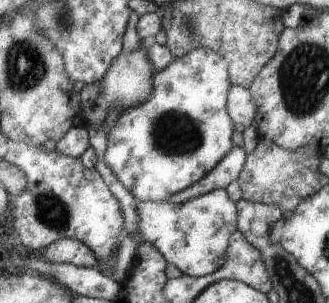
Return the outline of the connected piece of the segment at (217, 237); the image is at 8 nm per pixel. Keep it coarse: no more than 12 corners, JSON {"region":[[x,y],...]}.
{"region":[[226,189],[183,203],[141,201],[112,280],[151,242],[184,275],[228,261],[236,206]]}

